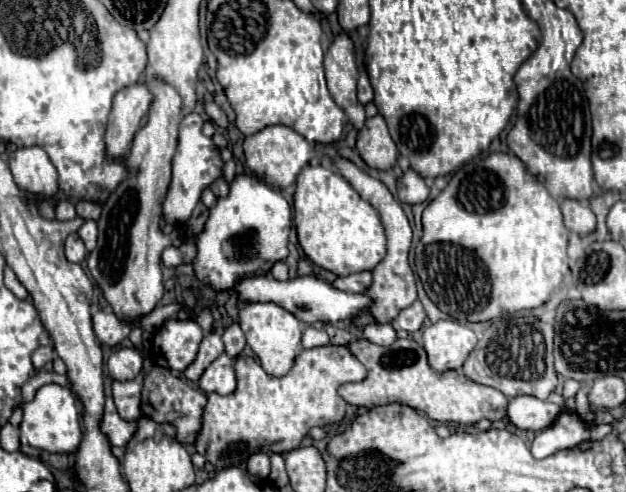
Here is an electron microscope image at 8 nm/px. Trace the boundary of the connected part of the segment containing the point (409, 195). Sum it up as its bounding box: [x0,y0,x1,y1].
[398,169,428,205]

